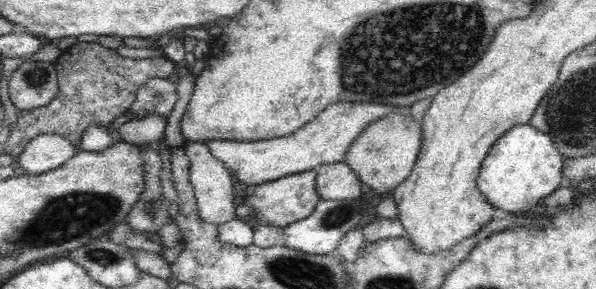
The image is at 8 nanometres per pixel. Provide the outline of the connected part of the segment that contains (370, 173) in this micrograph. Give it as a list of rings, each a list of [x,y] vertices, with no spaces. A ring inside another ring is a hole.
[[[410,112],[389,113],[373,121],[365,131],[353,141],[343,161],[353,169],[353,174],[359,176],[377,194],[392,192],[402,181],[411,175],[422,142],[422,124],[415,122]]]

